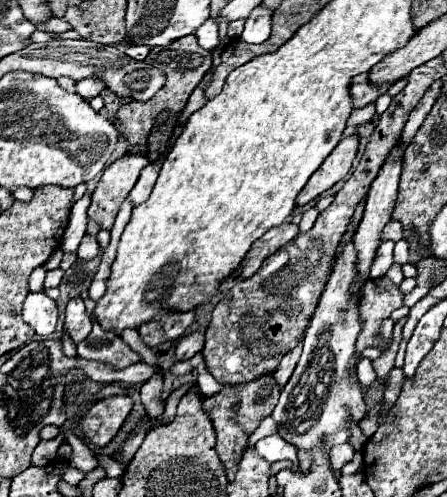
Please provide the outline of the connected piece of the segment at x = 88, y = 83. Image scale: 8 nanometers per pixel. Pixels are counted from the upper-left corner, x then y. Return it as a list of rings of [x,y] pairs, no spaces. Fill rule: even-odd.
[[[83,78],[83,80],[77,80],[75,84],[77,84],[77,90],[75,92],[81,98],[85,98],[85,100],[91,100],[91,98],[99,96],[101,90],[105,88],[105,84],[99,78]]]

